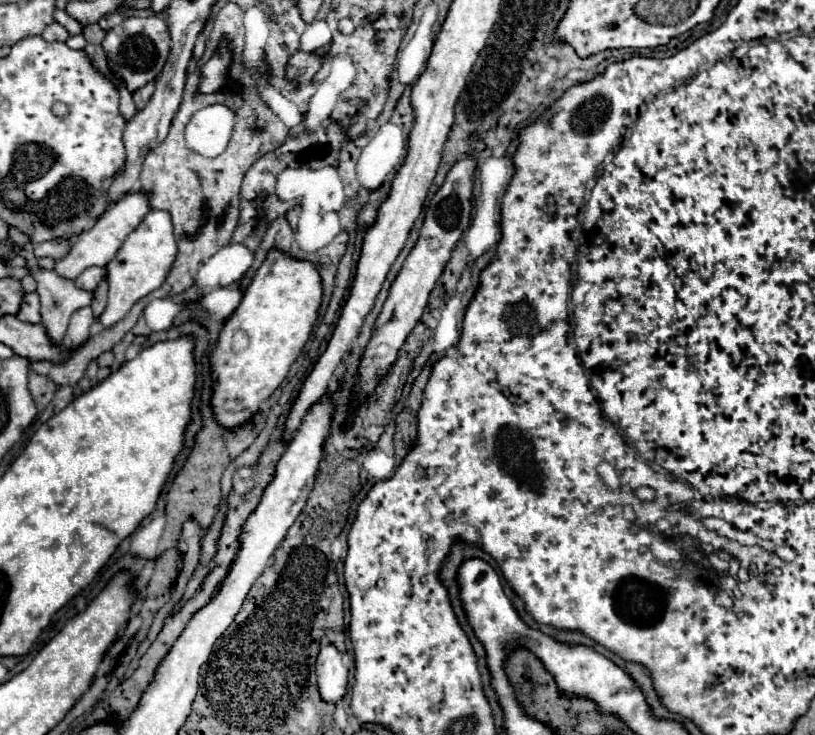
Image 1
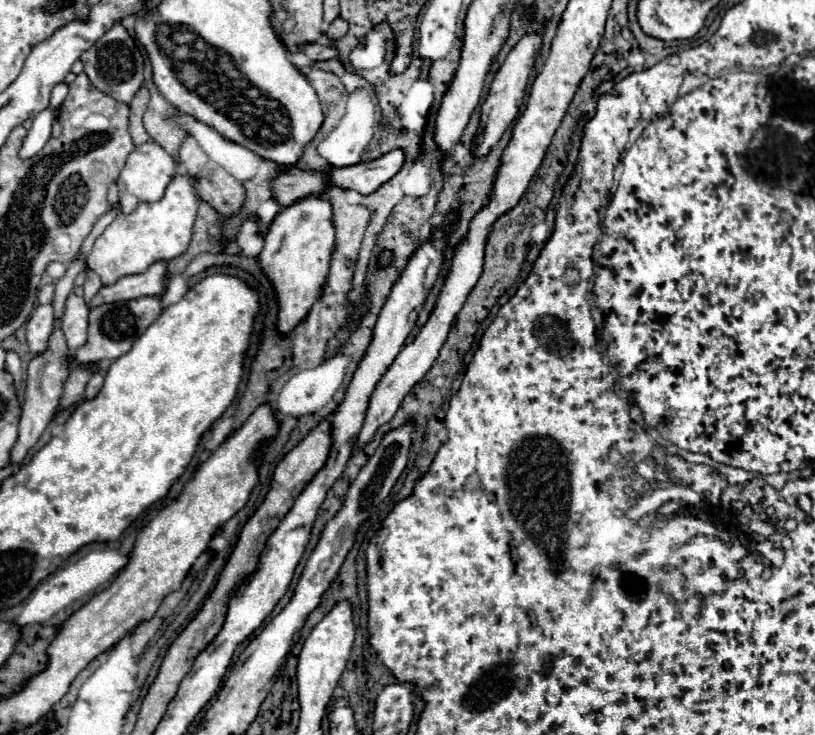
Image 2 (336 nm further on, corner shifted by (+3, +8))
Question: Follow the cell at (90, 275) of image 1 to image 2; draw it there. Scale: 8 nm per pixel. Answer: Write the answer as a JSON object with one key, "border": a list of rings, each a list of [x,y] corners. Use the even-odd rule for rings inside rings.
{"border":[[[88,271],[88,277],[86,277],[86,283],[84,283],[84,299],[86,303],[90,303],[94,299],[94,295],[98,293],[98,289],[102,287],[102,281],[100,277],[94,273],[94,271]]]}

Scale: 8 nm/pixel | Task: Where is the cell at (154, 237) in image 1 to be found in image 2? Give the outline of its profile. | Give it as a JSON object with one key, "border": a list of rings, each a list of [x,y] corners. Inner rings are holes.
{"border":[[[180,173],[170,181],[160,201],[138,203],[138,207],[128,215],[118,213],[116,219],[106,227],[106,231],[96,239],[94,249],[86,259],[88,269],[98,273],[104,285],[114,285],[126,275],[144,273],[156,261],[170,261],[182,255],[188,249],[196,211],[200,205],[194,181],[194,175]]]}

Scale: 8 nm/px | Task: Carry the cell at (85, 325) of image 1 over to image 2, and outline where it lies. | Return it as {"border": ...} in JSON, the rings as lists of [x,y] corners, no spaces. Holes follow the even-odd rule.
{"border":[[[70,293],[66,299],[66,309],[60,319],[62,333],[66,337],[66,345],[70,351],[76,351],[86,343],[86,331],[88,331],[88,305],[82,297]]]}

